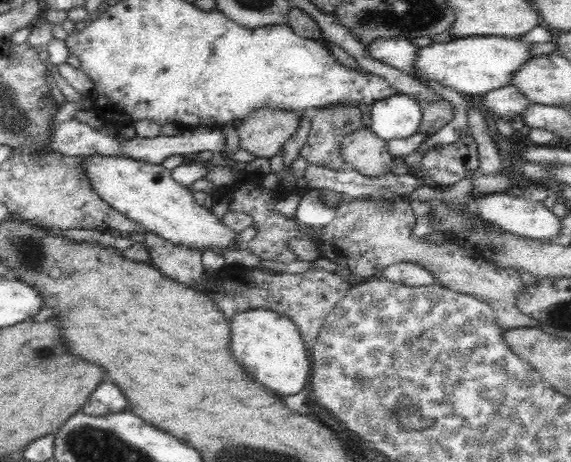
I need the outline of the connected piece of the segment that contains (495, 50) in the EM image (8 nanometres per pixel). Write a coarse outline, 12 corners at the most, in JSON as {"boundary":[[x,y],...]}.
{"boundary":[[500,36],[418,47],[410,75],[471,99],[509,82],[529,44]]}

